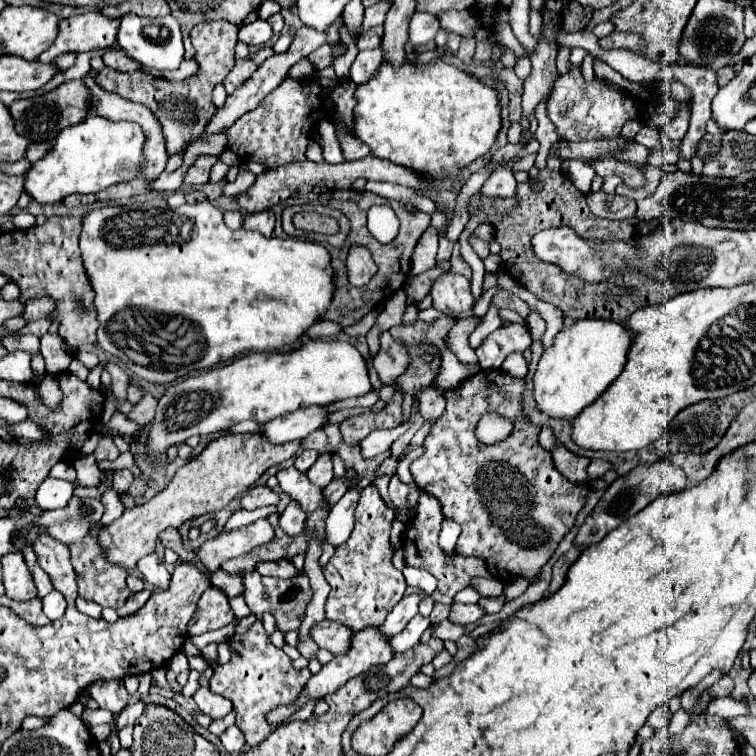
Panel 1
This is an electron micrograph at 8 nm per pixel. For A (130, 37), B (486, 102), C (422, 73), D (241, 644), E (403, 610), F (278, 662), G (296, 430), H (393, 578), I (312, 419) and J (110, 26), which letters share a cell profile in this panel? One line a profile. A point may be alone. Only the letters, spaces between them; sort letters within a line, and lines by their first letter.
A
B C
D F
E
G I
H
J

